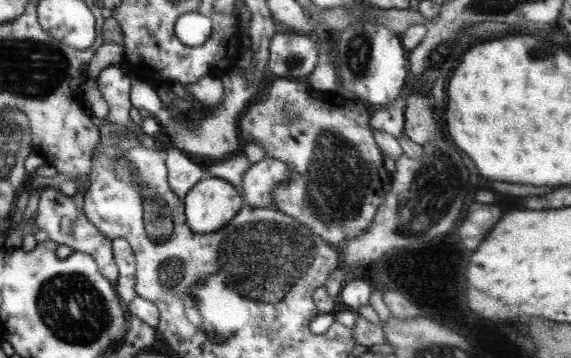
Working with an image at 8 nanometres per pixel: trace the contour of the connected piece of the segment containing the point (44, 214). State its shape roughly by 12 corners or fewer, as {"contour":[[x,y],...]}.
{"contour":[[42,188],[34,228],[72,252],[88,254],[98,272],[118,278],[111,240],[71,197]]}

